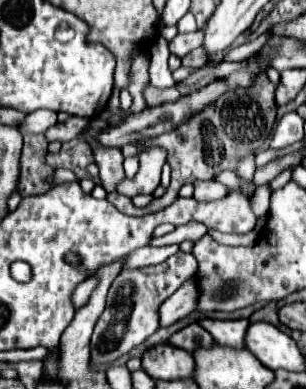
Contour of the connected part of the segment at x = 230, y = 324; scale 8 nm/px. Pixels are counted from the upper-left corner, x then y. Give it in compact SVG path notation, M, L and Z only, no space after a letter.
M201 319L199 323L213 335L215 343L219 343L223 347L233 347L233 349L245 347L245 333L249 327L247 319L235 319L235 321Z

